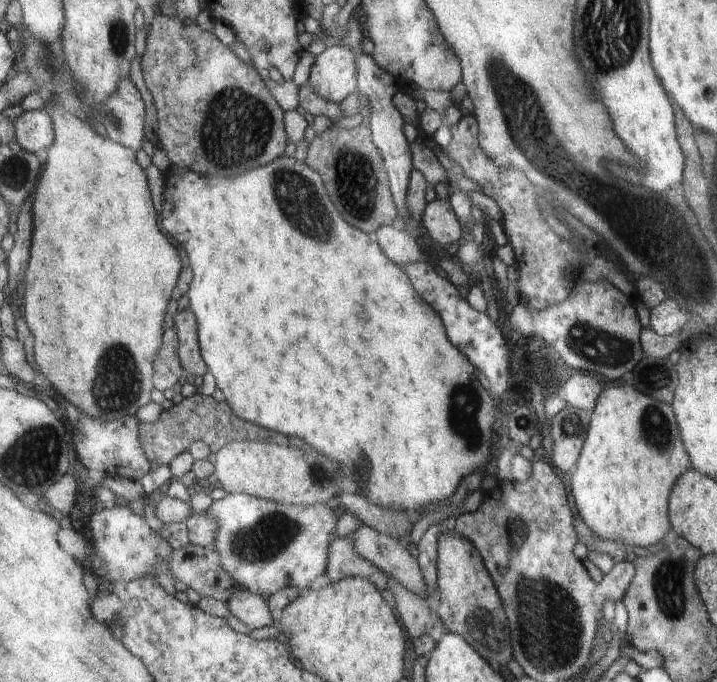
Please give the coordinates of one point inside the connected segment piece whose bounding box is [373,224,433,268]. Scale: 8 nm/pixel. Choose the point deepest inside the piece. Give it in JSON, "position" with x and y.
{"position":[400,247]}

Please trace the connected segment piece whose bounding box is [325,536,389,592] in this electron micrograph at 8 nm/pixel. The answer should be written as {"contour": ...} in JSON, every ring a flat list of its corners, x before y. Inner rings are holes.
{"contour":[[352,537,334,538,329,550,328,574,330,584,342,580,342,578,366,578,377,586,382,592,389,588,389,576,376,565,373,565,365,557,357,552,355,541]]}

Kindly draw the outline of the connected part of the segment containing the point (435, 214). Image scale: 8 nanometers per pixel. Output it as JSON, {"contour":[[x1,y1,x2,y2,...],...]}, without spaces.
{"contour":[[428,202,421,217,421,226,426,229,433,244,449,247,460,240,460,222,448,202]]}

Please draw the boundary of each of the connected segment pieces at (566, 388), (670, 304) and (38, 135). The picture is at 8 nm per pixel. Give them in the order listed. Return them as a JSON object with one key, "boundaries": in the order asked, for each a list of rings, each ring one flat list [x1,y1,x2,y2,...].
{"boundaries":[[[576,372,570,379,561,382,561,396,567,404,581,410,594,411,602,386,589,374]],[[666,298,665,302,660,302,654,306,650,312,650,325,655,332,660,335,676,334,682,330,682,326,688,322,688,310,678,304,674,298]],[[48,109,26,111,16,120,16,138,19,144,33,154,46,158,46,150,54,147,57,133]]]}

